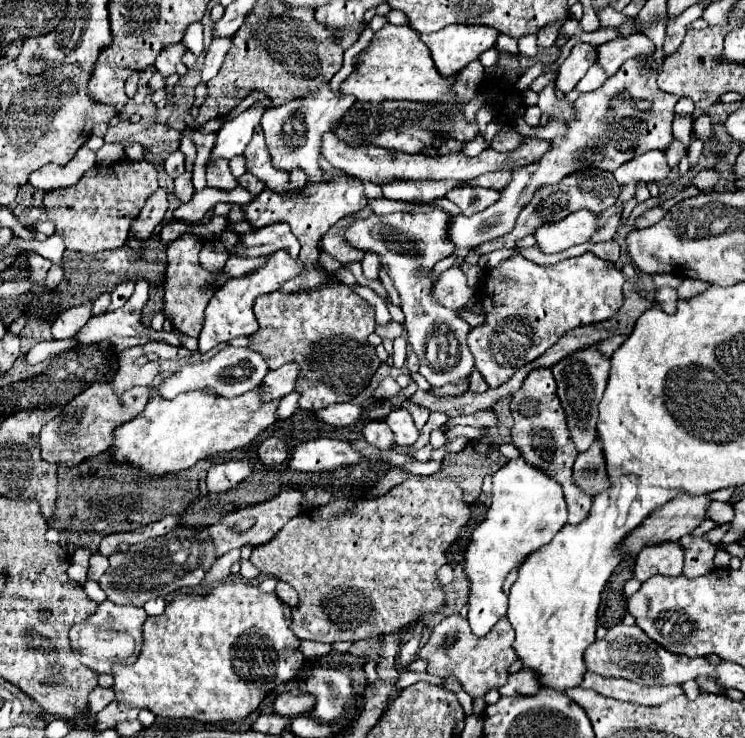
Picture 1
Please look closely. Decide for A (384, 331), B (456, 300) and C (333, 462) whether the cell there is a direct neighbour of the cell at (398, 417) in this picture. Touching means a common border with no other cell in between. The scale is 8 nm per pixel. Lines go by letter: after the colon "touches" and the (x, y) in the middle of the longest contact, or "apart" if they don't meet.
A: apart
B: apart
C: apart

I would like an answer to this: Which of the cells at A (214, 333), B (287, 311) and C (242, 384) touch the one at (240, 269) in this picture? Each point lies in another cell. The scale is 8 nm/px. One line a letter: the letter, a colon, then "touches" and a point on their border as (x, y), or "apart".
A: touches (253, 271)
B: apart
C: apart

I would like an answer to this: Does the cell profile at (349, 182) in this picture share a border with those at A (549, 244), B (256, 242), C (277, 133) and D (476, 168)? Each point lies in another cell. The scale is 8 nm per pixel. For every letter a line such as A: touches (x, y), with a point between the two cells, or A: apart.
A: apart
B: touches (291, 232)
C: touches (316, 182)
D: touches (352, 175)

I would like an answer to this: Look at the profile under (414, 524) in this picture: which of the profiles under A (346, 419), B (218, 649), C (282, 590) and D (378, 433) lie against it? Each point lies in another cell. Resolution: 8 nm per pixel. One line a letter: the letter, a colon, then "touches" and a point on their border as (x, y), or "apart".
A: apart
B: touches (290, 626)
C: touches (293, 588)
D: apart

